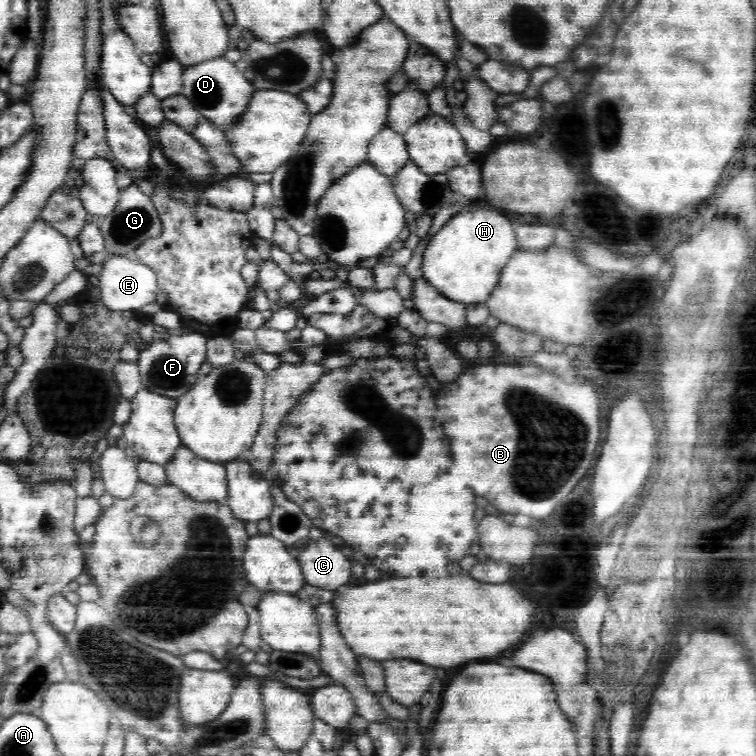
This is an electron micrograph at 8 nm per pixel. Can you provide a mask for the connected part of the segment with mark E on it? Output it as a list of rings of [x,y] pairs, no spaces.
[[[110,254],[102,263],[102,272],[98,280],[100,281],[99,289],[101,290],[101,301],[104,307],[111,311],[140,311],[150,303],[156,302],[158,294],[156,272],[143,264],[142,262],[133,262],[125,255]]]

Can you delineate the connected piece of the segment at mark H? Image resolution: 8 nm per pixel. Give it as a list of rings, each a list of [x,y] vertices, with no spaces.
[[[490,206],[472,211],[464,207],[429,239],[423,253],[423,277],[435,290],[466,306],[485,304],[502,269],[519,249],[512,222],[500,212]]]

